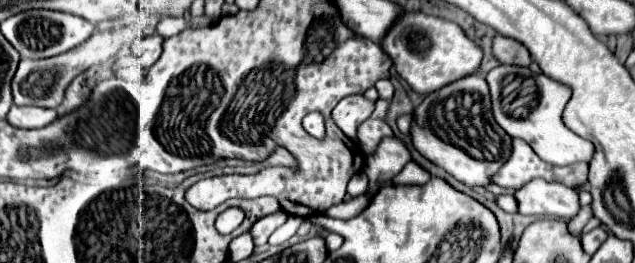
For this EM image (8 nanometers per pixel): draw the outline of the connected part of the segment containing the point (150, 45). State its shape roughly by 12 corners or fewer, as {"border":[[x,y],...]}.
{"border":[[158,33],[136,39],[132,53],[144,69],[162,55],[164,39]]}

